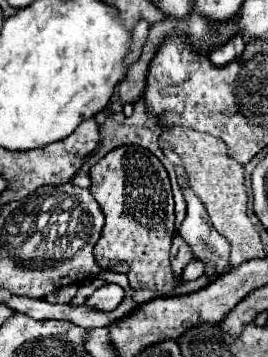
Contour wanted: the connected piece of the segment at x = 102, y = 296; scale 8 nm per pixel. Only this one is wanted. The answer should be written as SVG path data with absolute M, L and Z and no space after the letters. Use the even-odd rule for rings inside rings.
M106 284L102 288L98 288L92 298L88 298L86 306L102 310L102 312L112 312L114 308L118 308L118 304L124 298L124 290L118 284Z

